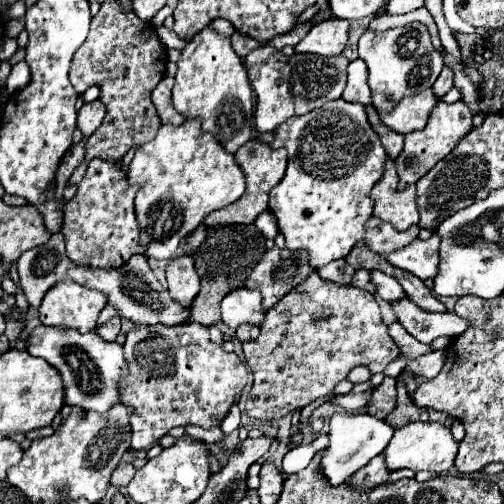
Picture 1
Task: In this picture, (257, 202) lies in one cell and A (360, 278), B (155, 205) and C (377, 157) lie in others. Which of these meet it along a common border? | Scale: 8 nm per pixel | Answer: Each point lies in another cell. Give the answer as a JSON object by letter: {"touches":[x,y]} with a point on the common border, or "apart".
{"A":"apart","B":{"touches":[240,196]},"C":{"touches":[284,172]}}

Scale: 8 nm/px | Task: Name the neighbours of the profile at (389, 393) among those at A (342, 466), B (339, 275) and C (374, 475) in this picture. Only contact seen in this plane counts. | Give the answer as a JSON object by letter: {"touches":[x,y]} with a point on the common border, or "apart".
{"A":{"touches":[375,416]},"B":"apart","C":"apart"}

